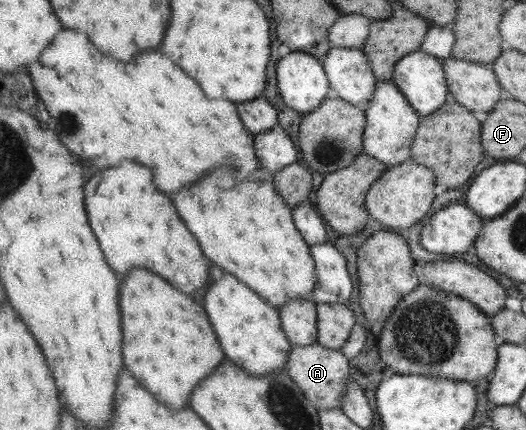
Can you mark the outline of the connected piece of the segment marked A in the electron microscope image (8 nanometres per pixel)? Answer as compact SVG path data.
M316 342L309 345L291 346L287 354L284 370L316 410L339 408L345 380L350 377L348 361L343 354L331 348L324 348Z

